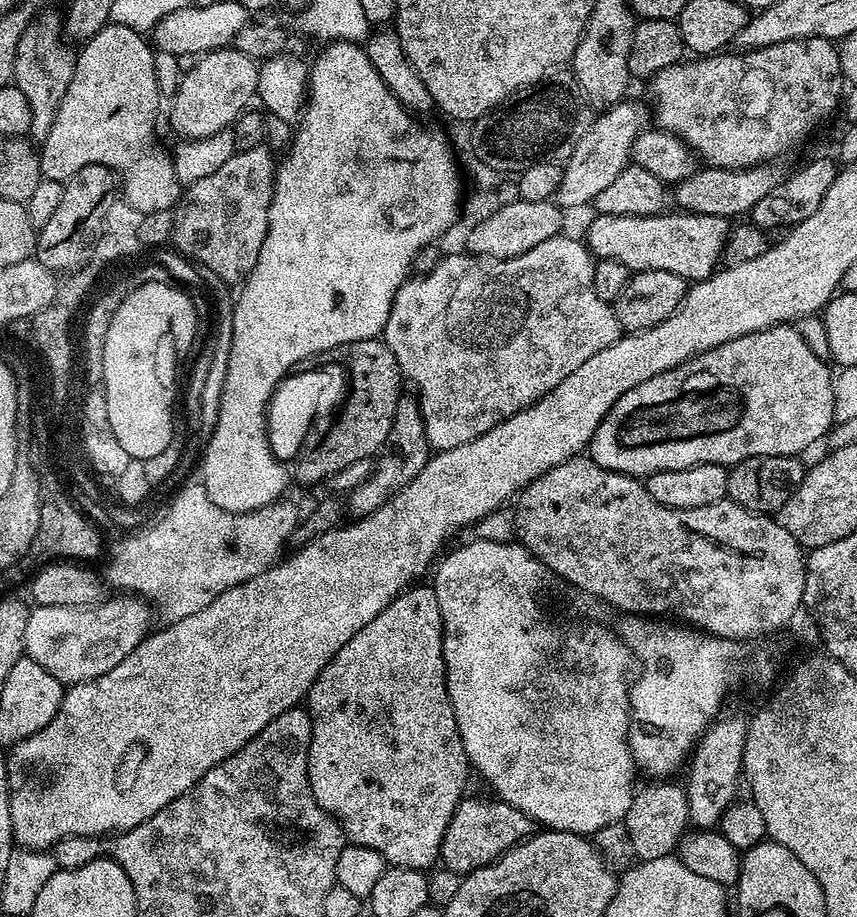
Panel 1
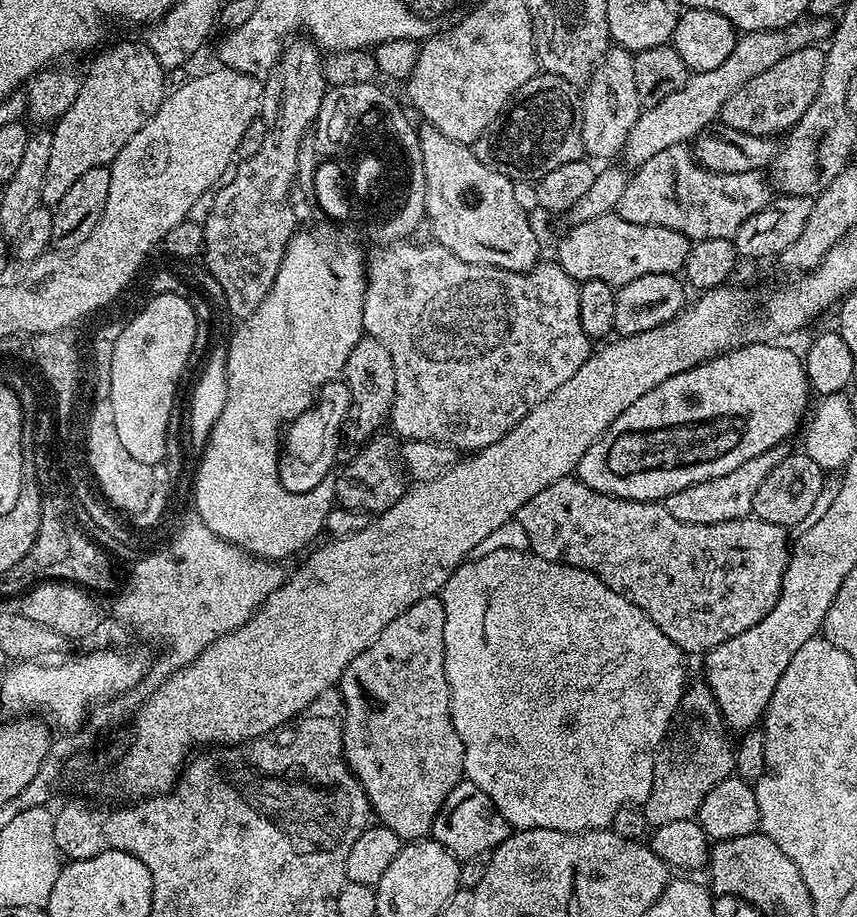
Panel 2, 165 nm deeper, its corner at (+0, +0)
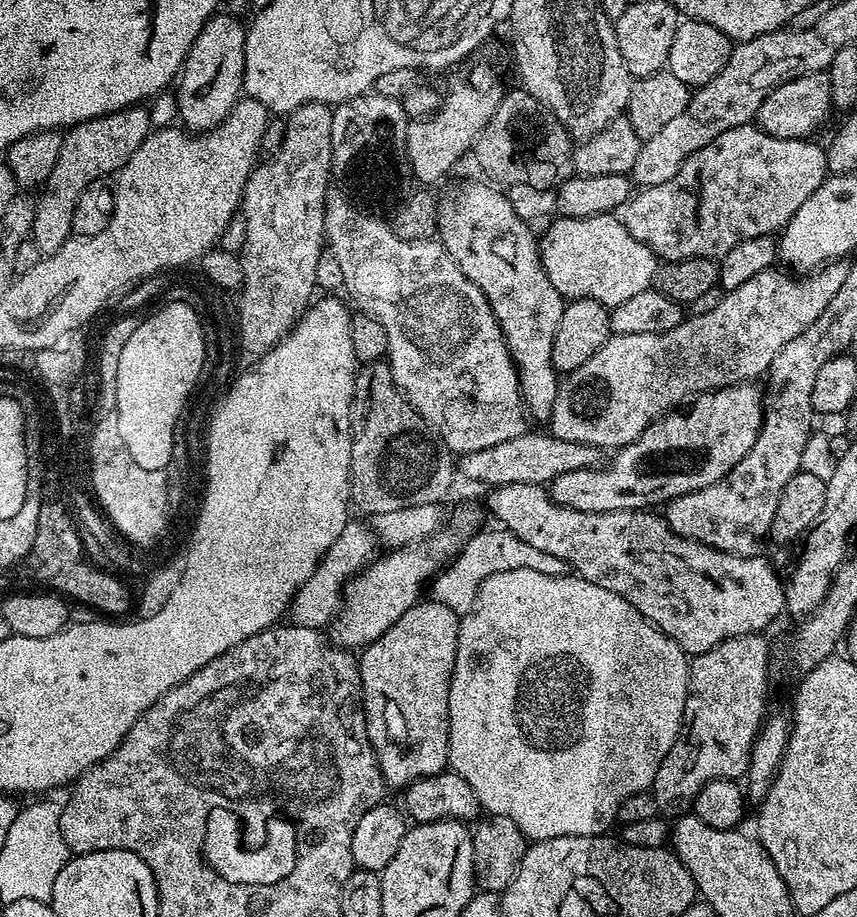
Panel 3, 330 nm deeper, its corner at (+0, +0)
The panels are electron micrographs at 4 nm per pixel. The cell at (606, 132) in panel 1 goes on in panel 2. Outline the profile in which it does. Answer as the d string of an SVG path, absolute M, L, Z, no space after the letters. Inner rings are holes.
M817 16L812 19L801 18L795 24L787 24L784 28L743 33L737 39L730 58L726 58L722 66L717 66L709 72L689 75L686 86L682 90L670 94L662 102L645 107L641 111L638 122L634 122L624 143L622 160L625 162L623 163L629 169L635 170L646 162L650 162L650 158L654 158L654 154L659 154L661 150L666 150L675 144L695 141L705 128L717 123L726 98L730 98L734 90L746 86L750 78L758 78L762 70L770 70L774 62L782 62L786 54L794 54L794 50L802 50L827 41L832 35L833 27L833 21L829 17Z

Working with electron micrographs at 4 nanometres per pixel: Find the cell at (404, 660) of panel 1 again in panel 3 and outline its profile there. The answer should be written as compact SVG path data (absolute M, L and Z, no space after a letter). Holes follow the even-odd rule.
M431 598L415 604L382 638L367 645L359 653L360 694L366 718L366 730L376 751L384 783L389 789L403 790L427 776L445 771L448 763L448 699L450 682L458 650L461 617L450 606L435 604Z

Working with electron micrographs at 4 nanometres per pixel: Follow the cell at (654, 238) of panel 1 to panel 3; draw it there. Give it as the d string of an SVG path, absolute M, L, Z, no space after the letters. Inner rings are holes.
M609 214L590 218L566 216L553 219L548 226L544 236L542 232L538 240L540 261L546 270L546 278L550 278L550 282L561 296L568 300L594 298L594 302L602 302L611 310L614 306L629 300L632 295L642 294L642 290L653 287L658 271L658 257L650 250L650 246L638 242L638 238L634 238L630 230L626 230L624 221L619 215Z

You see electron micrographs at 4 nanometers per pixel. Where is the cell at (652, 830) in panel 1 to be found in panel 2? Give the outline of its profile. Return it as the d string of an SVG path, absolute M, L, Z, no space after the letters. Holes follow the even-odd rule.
M699 683L685 687L672 727L656 751L650 798L642 805L649 825L693 819L702 806L702 798L706 798L718 782L733 775L736 757L733 741L728 741L729 729L720 717L720 707L707 683Z

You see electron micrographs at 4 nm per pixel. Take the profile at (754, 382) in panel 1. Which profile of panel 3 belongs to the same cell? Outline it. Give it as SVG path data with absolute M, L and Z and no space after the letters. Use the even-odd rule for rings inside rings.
M755 383L735 384L729 388L715 388L712 392L705 392L704 395L695 397L691 401L687 410L676 410L671 414L659 419L639 436L632 444L627 444L625 448L619 449L615 453L616 456L608 465L603 465L604 472L601 470L593 470L591 468L583 468L582 470L574 470L570 474L558 474L558 478L554 478L551 484L547 485L548 495L552 497L554 503L558 506L566 506L570 510L582 510L583 512L630 512L633 510L648 510L657 504L663 505L665 502L672 500L675 496L682 494L690 494L694 490L702 490L706 486L710 486L714 482L718 482L723 476L728 474L738 462L742 462L742 458L746 458L748 451L756 445L756 439L760 433L760 427L764 421L764 398L761 389L756 389Z

